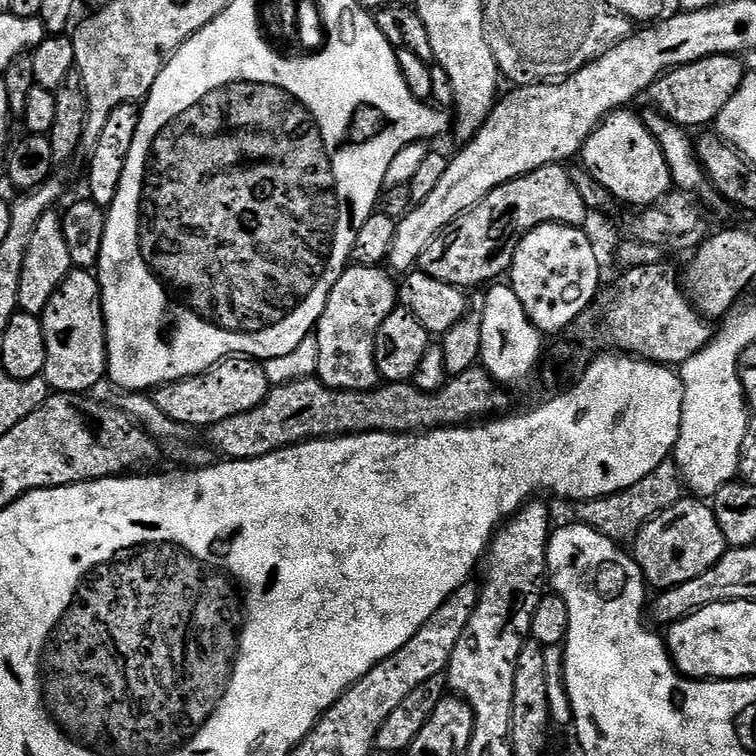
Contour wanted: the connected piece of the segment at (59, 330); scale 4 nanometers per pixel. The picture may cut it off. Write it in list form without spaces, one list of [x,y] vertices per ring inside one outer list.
[[[73,270],[62,282],[62,286],[58,286],[54,298],[50,298],[42,317],[42,323],[48,355],[42,375],[49,389],[53,393],[91,393],[93,386],[99,380],[105,379],[108,371],[108,335],[104,325],[104,307],[100,301],[99,279],[91,271]]]

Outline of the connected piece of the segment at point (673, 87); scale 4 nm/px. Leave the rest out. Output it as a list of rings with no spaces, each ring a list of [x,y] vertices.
[[[735,55],[707,56],[698,62],[690,62],[681,68],[665,72],[660,79],[653,82],[650,97],[655,111],[667,116],[685,130],[693,130],[699,124],[711,125],[720,117],[726,102],[740,92],[744,84],[746,69],[743,59]]]

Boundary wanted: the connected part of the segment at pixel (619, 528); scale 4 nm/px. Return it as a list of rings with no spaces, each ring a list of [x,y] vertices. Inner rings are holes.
[[[671,459],[663,460],[642,482],[630,486],[621,492],[615,492],[602,498],[583,501],[579,505],[579,523],[593,528],[598,534],[617,542],[635,541],[635,538],[649,522],[658,514],[670,510],[682,499],[686,492],[686,485],[683,476],[680,475],[680,468]]]

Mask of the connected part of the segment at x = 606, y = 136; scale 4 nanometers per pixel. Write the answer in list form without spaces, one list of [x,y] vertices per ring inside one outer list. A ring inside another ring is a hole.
[[[621,110],[610,113],[600,125],[586,138],[584,150],[582,153],[582,167],[606,190],[610,190],[613,201],[624,204],[633,204],[633,209],[643,210],[650,204],[657,204],[663,196],[673,191],[672,175],[670,166],[662,154],[660,144],[656,137],[652,135],[651,130],[644,125],[643,119],[639,115],[635,116],[632,110]]]

